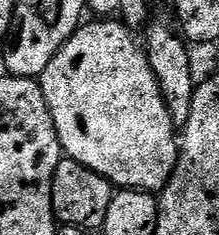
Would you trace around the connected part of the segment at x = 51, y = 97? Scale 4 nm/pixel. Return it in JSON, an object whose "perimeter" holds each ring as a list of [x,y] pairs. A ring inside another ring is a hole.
{"perimeter":[[[87,21],[78,27],[73,33],[73,37],[69,37],[69,41],[59,50],[57,57],[53,57],[53,61],[49,61],[45,73],[41,76],[45,101],[49,105],[49,113],[53,117],[53,125],[57,129],[57,137],[63,146],[63,154],[66,158],[77,161],[89,169],[93,169],[93,173],[105,176],[116,188],[138,189],[140,191],[150,191],[152,193],[162,192],[167,182],[171,180],[171,174],[175,172],[175,166],[179,160],[181,139],[177,134],[175,122],[169,113],[169,109],[165,105],[163,94],[157,85],[157,79],[147,60],[146,50],[144,50],[140,44],[139,47],[135,44],[135,35],[133,31],[122,21],[95,22],[99,23],[90,23],[90,21]]]}

